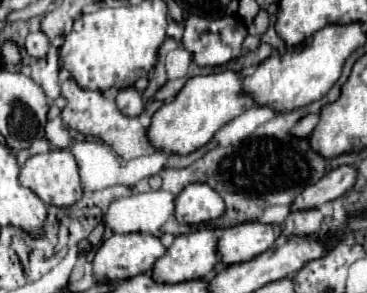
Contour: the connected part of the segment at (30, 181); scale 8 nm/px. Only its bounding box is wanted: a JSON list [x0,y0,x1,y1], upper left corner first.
[20,150,82,206]

